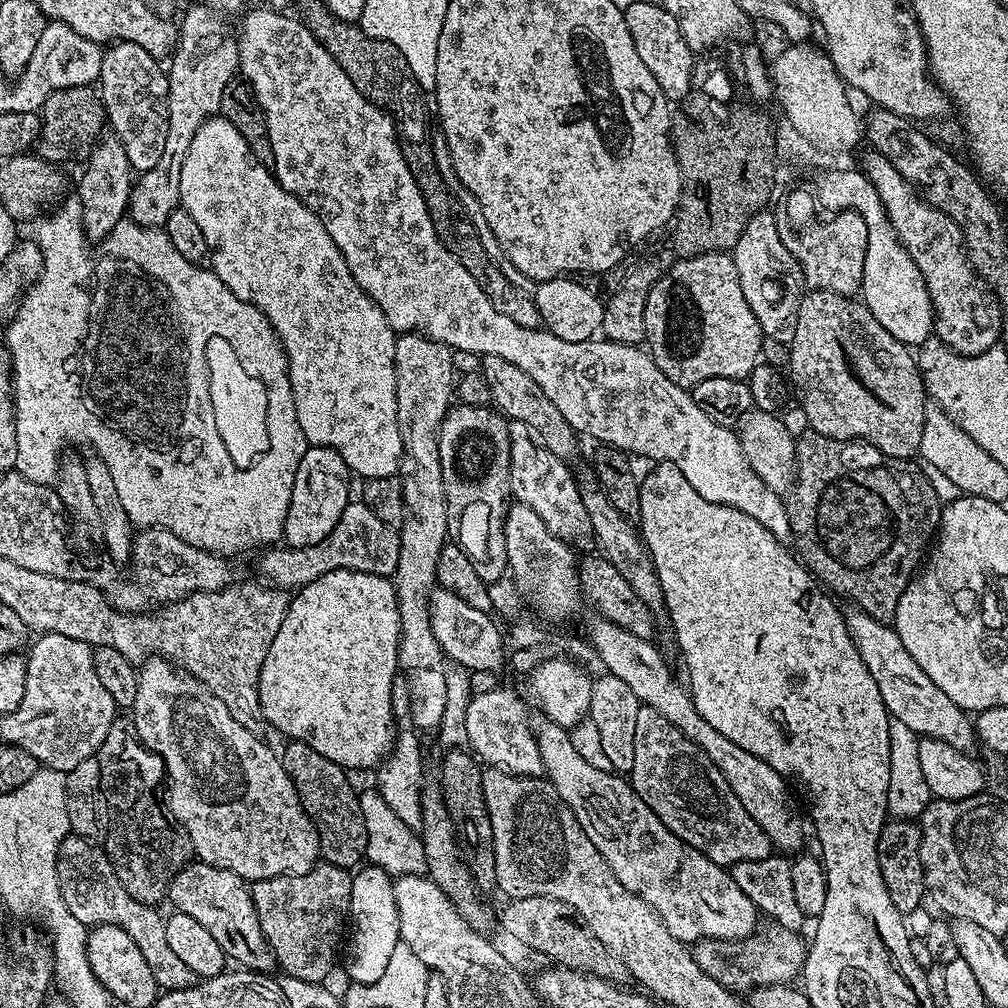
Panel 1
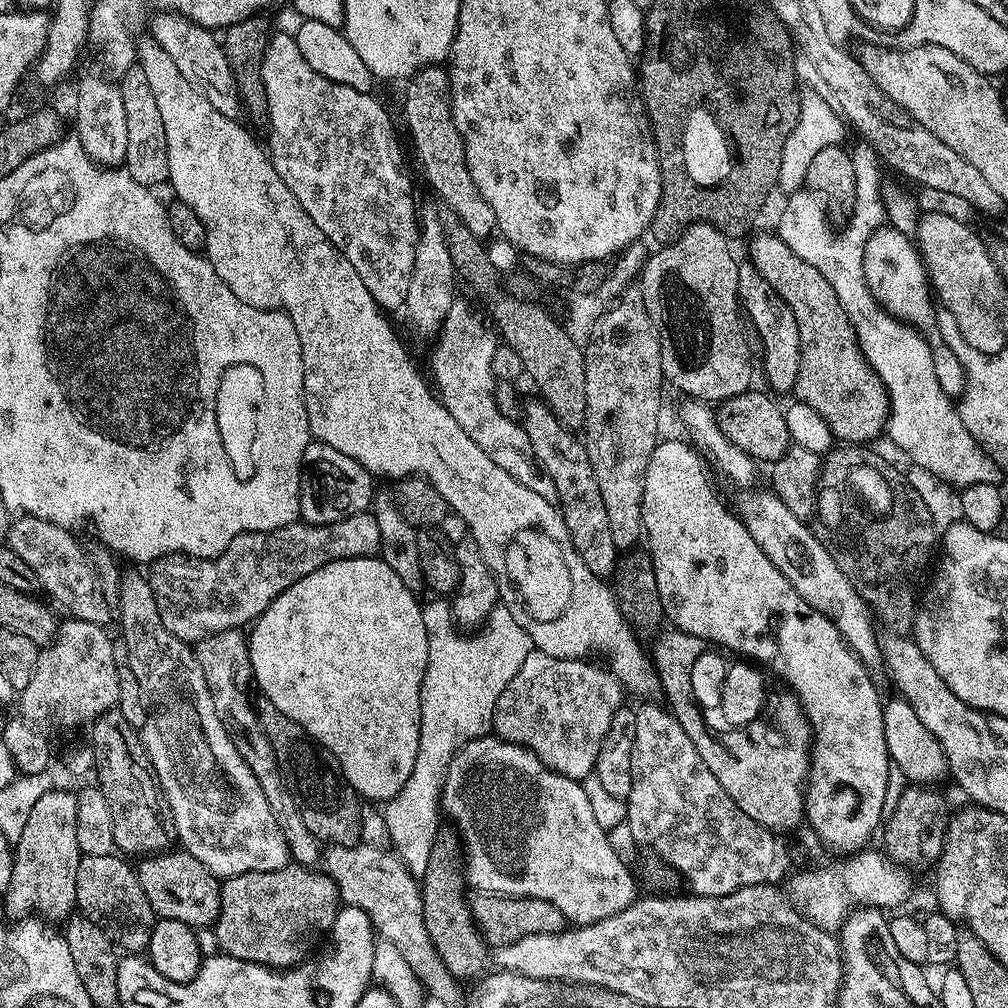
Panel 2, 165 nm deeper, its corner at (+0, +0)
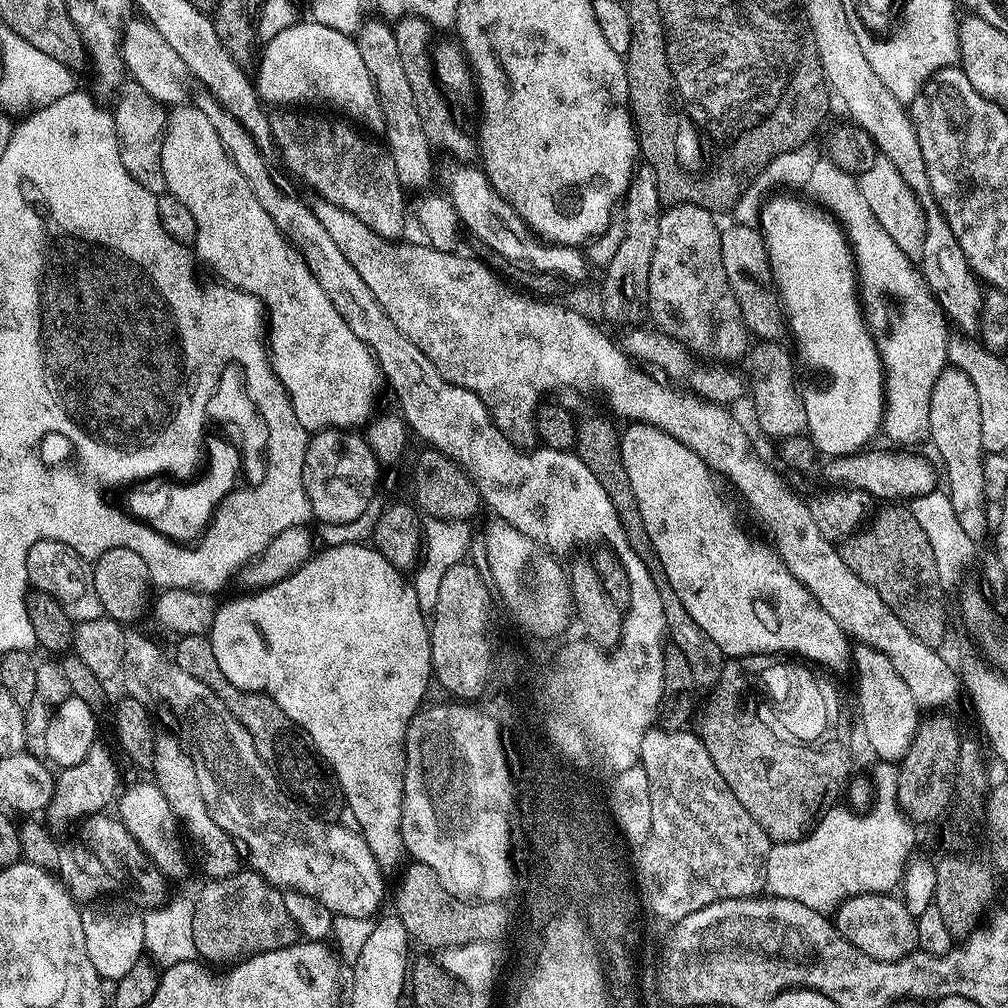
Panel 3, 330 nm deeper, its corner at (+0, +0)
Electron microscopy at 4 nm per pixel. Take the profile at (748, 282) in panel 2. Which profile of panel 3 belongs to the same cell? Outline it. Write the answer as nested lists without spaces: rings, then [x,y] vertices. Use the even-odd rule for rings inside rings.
[[[760,342],[757,344],[760,344],[751,349],[750,352],[750,360],[752,356],[752,384],[750,380],[750,396],[752,392],[752,404],[754,407],[756,407],[756,424],[758,427],[761,428],[762,431],[765,432],[766,435],[768,436],[776,436],[775,439],[777,441],[782,441],[787,436],[798,436],[801,435],[807,429],[808,423],[806,422],[806,410],[804,409],[804,397],[802,395],[802,388],[799,388],[798,385],[796,385],[796,368],[794,365],[792,365],[792,360],[790,357],[788,357],[788,352],[784,348],[779,348],[778,345],[776,344],[768,344],[772,342]]]

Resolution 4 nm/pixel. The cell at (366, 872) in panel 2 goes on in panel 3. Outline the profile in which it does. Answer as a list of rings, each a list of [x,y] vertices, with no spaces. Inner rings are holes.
[[[131,630],[124,633],[118,680],[124,683],[123,695],[138,698],[138,702],[148,704],[152,700],[165,700],[168,703],[180,727],[179,739],[188,749],[188,757],[192,760],[206,810],[210,810],[214,822],[218,822],[222,830],[229,832],[234,840],[243,845],[246,852],[248,847],[247,863],[258,875],[264,876],[278,889],[293,890],[304,896],[318,898],[322,906],[329,908],[337,917],[372,918],[381,911],[385,873],[378,866],[374,854],[370,854],[370,846],[366,846],[364,837],[351,827],[343,828],[343,823],[321,820],[297,803],[282,787],[276,773],[266,766],[266,762],[262,762],[258,750],[254,750],[250,734],[246,734],[238,718],[226,710],[222,698],[218,698],[210,686],[198,682],[198,678],[190,678],[190,674],[186,674],[186,670],[179,668],[171,659],[164,660],[159,646],[150,637]]]

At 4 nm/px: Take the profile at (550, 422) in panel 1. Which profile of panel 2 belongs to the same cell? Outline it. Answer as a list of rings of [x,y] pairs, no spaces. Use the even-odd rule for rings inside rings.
[[[533,398],[522,408],[522,423],[526,438],[530,438],[532,452],[540,467],[550,474],[556,491],[555,503],[566,522],[570,542],[578,550],[578,558],[586,564],[595,576],[608,578],[616,571],[618,550],[610,538],[610,524],[606,522],[606,508],[602,506],[602,494],[598,494],[598,478],[594,478],[594,466],[590,466],[588,452],[579,439],[550,411],[548,405],[539,398]]]

